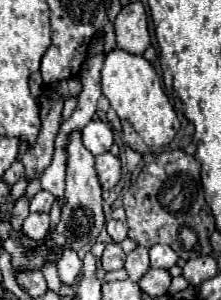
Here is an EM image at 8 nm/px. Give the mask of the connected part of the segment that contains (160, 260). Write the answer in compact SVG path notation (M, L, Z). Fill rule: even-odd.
M153 245L149 249L149 259L151 267L161 267L161 269L171 269L177 263L177 253L169 245Z

